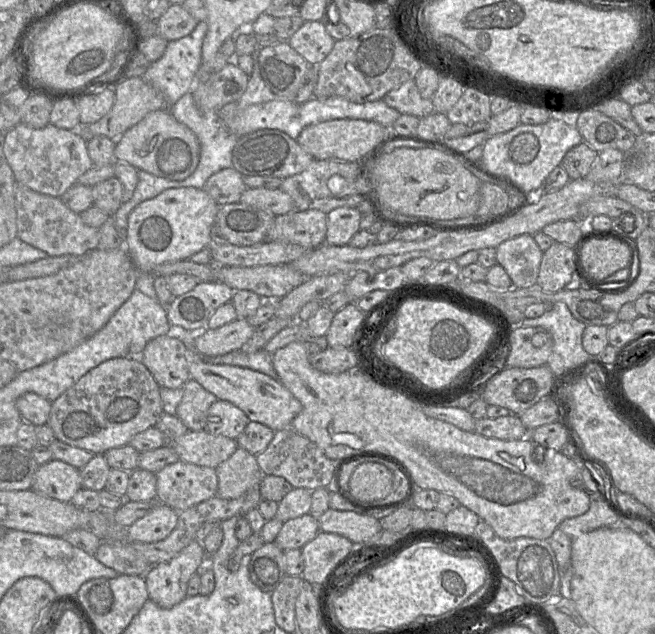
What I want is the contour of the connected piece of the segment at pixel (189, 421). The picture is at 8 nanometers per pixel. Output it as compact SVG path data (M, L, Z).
M192 378L182 388L183 397L177 407L176 416L188 430L204 430L207 411L217 398Z

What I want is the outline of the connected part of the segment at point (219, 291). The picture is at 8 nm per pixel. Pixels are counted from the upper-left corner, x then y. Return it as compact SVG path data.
M217 281L199 282L191 291L172 298L167 317L173 327L203 331L216 309L231 302L234 290Z

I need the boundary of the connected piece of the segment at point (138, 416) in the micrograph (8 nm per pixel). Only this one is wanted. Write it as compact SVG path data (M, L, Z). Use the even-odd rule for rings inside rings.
M114 358L91 369L52 401L46 425L52 429L56 440L87 450L92 454L103 454L111 448L128 445L136 434L155 427L163 413L160 386L140 359Z

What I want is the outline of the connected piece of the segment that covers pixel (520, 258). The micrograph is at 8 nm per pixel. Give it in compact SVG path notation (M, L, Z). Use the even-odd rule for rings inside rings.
M531 234L508 239L496 247L497 263L505 269L516 288L536 285L542 256Z

